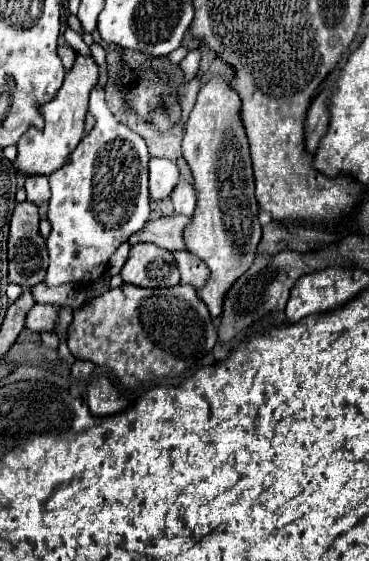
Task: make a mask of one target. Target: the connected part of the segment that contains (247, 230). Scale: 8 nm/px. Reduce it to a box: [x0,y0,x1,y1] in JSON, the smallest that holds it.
[182,76,260,318]

